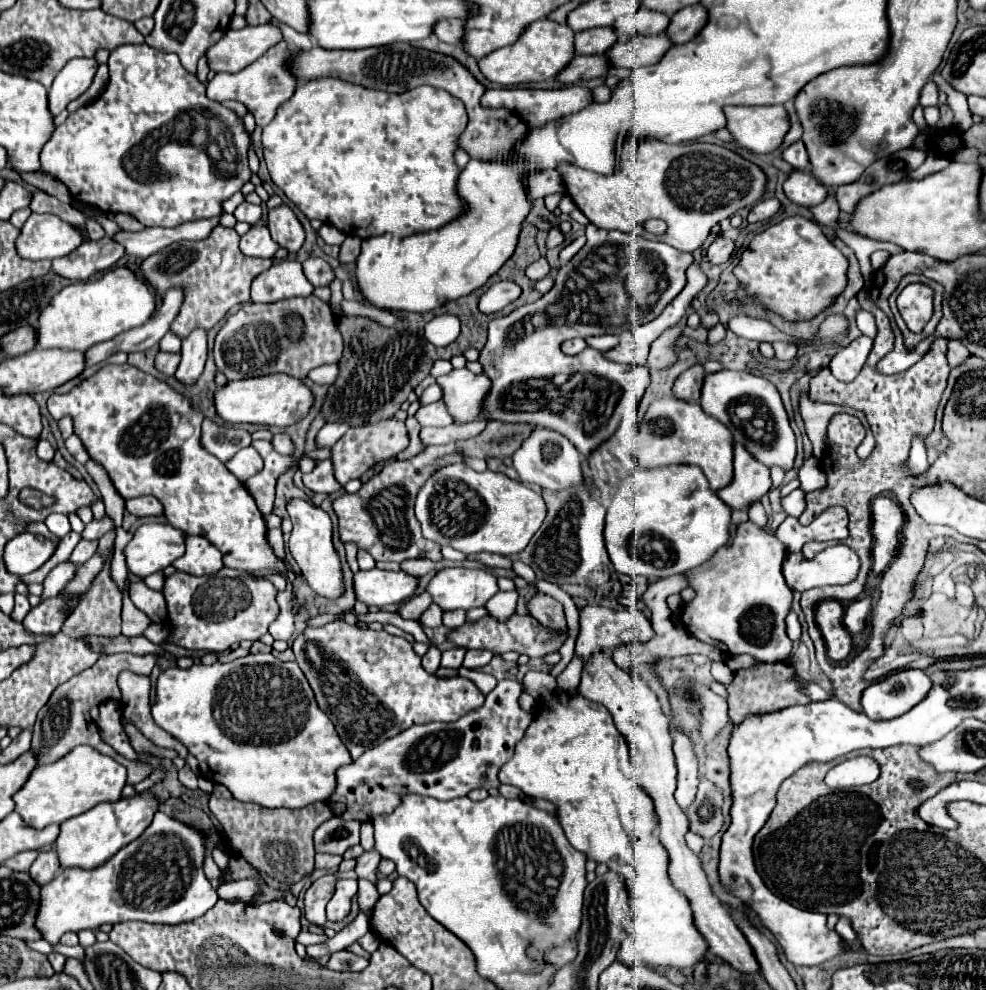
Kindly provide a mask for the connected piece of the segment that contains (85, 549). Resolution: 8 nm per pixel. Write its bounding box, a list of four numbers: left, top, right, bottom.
[71,540,97,566]

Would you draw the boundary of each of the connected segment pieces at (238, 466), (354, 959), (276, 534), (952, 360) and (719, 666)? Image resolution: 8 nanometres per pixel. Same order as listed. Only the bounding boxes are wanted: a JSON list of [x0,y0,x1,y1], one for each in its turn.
[[227,446,263,482],[327,950,369,970],[267,528,285,558],[947,340,969,366],[711,662,733,686]]

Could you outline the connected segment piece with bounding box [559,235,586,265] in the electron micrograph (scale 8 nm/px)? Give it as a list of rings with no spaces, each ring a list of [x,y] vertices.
[[[580,236],[576,240],[574,240],[571,244],[566,246],[564,249],[561,250],[559,253],[559,261],[561,265],[565,265],[579,250],[585,245],[586,243],[586,236]]]

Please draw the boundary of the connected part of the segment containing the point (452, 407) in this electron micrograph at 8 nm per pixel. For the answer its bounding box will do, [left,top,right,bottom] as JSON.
[437,368,491,424]

